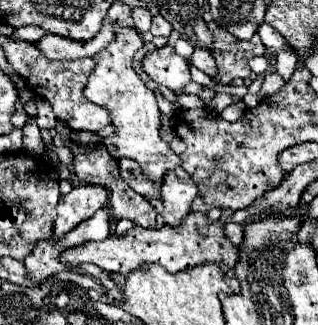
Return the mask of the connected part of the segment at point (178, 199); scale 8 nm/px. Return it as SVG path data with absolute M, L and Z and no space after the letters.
M179 166L167 172L165 182L161 186L163 198L163 220L169 226L179 226L179 222L191 212L191 202L195 200L199 188L191 182L191 176Z

